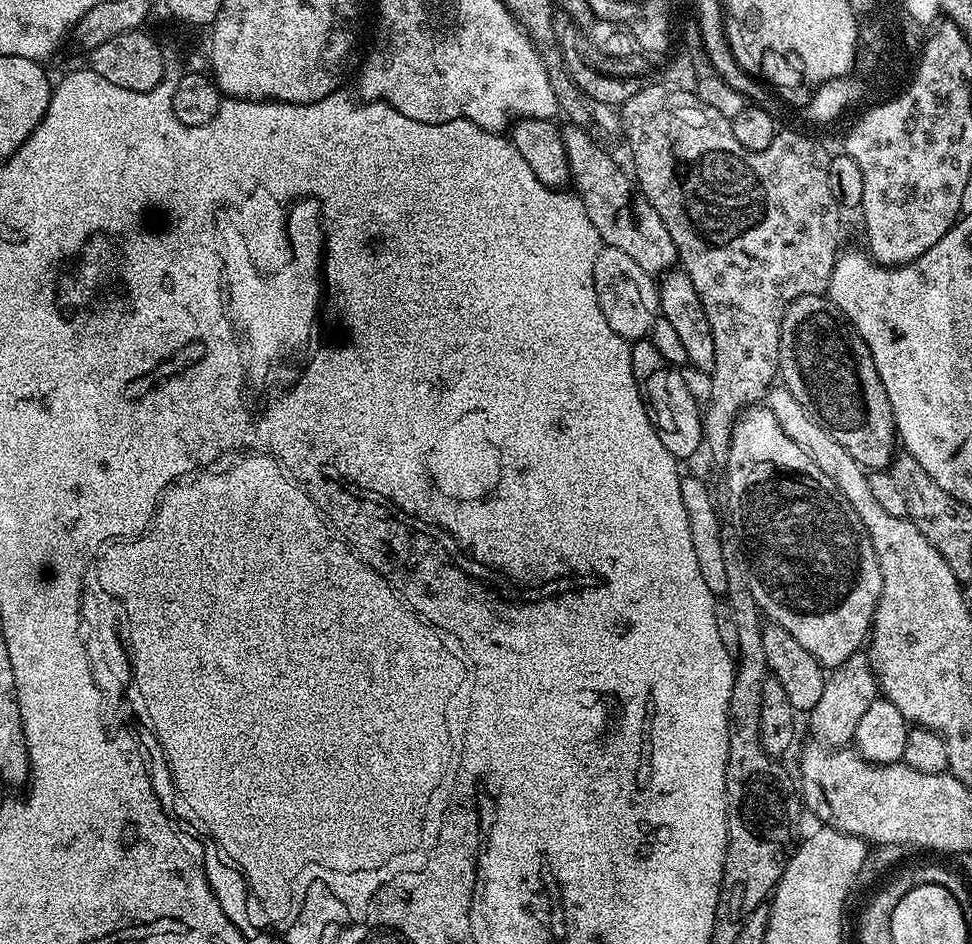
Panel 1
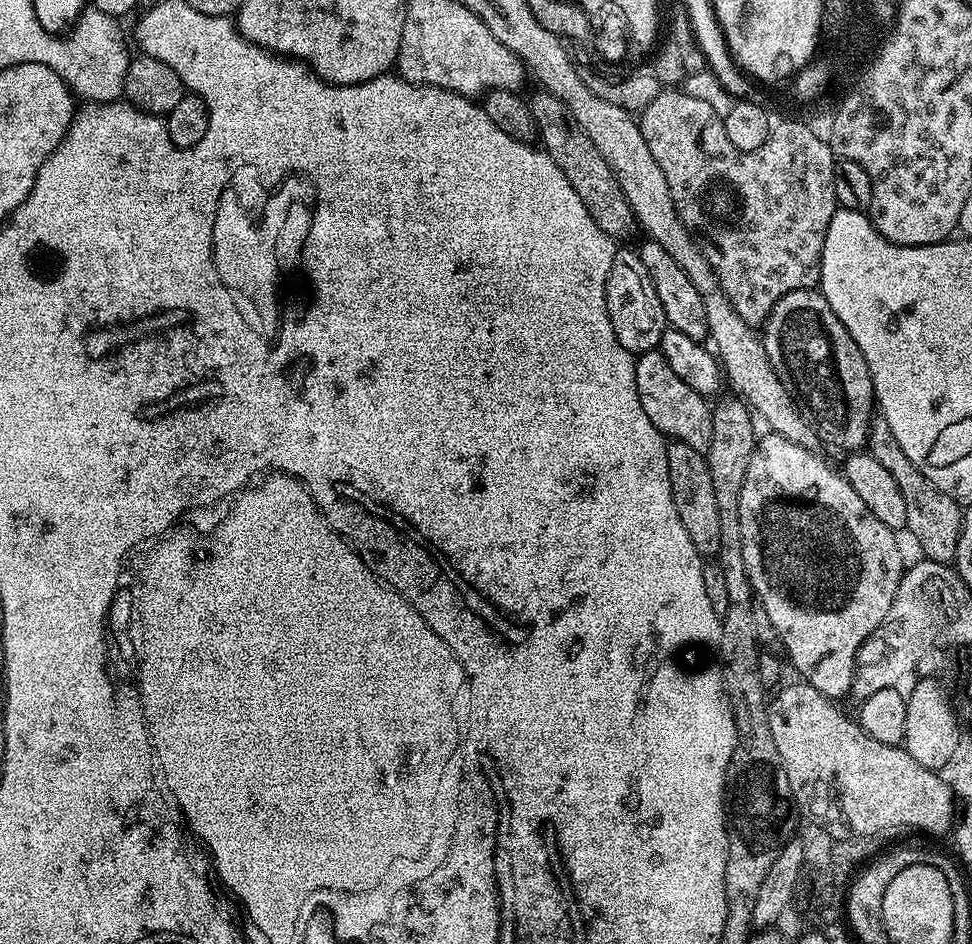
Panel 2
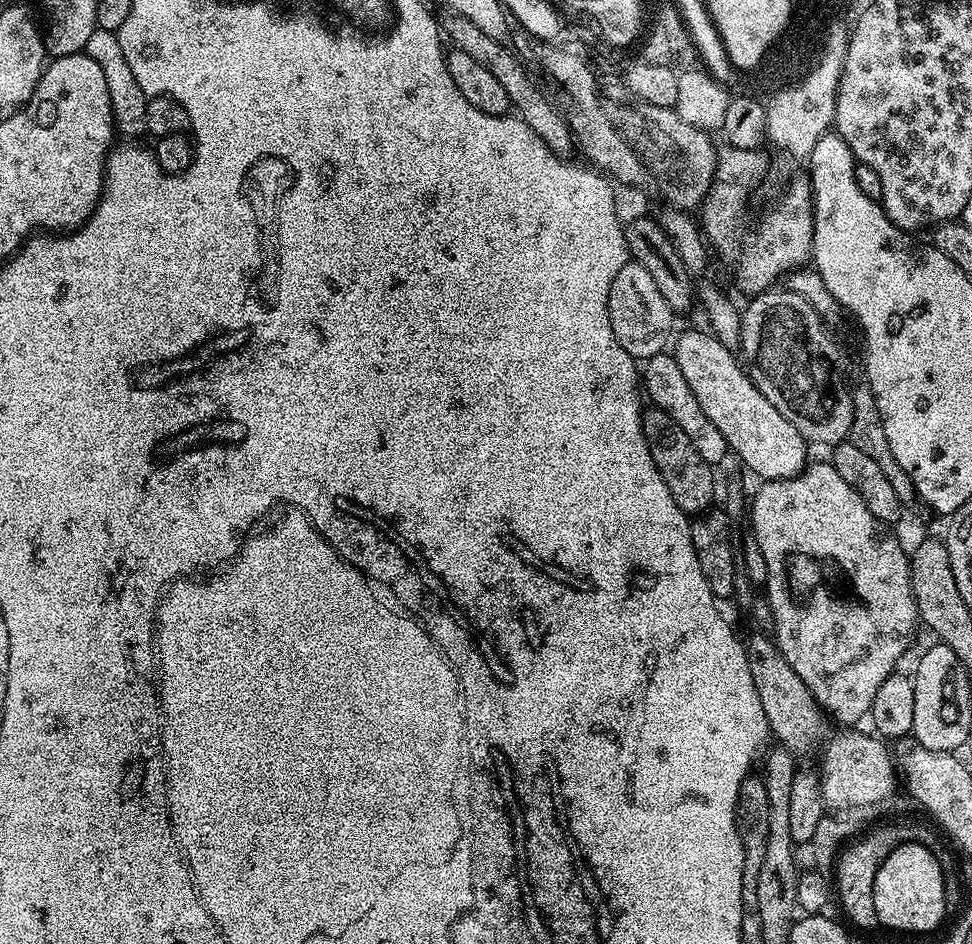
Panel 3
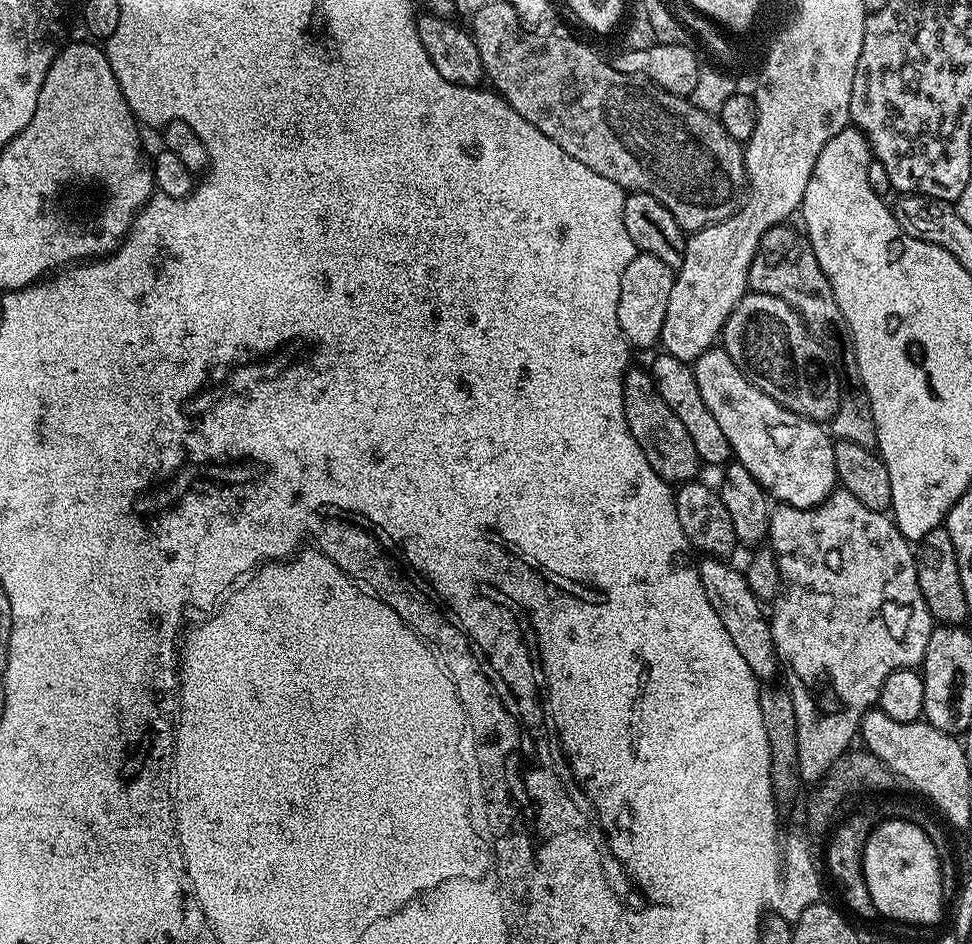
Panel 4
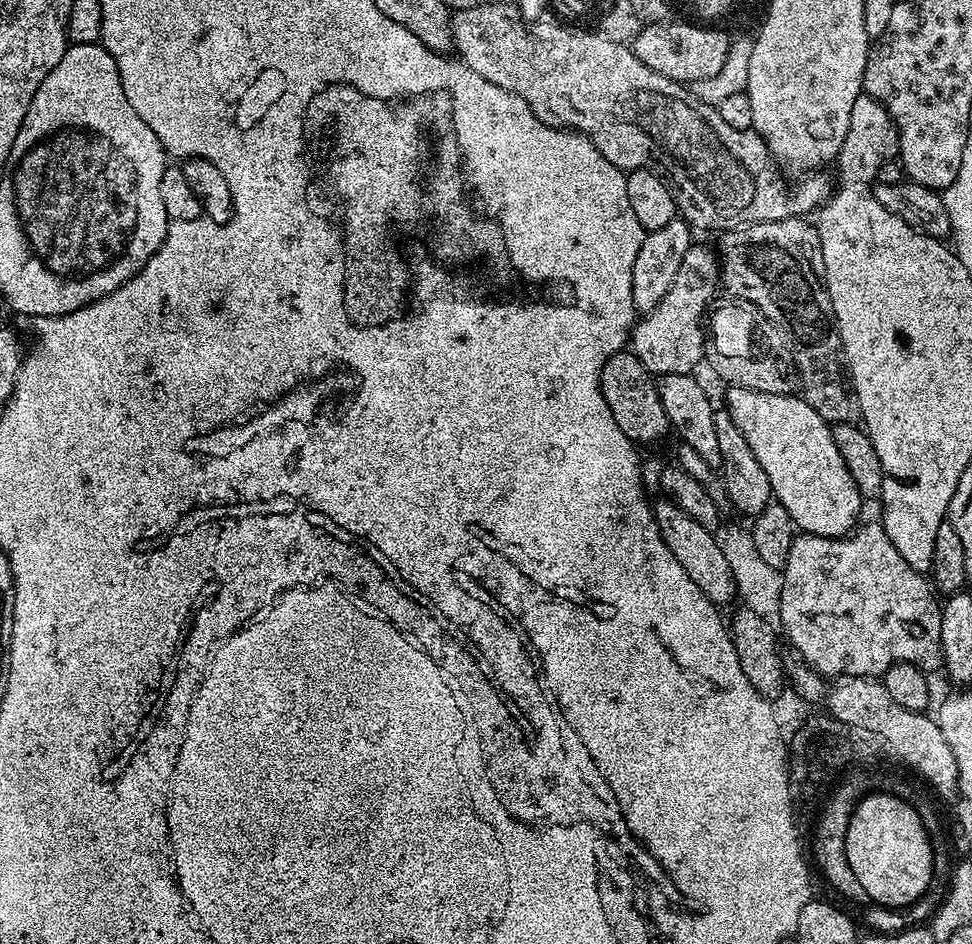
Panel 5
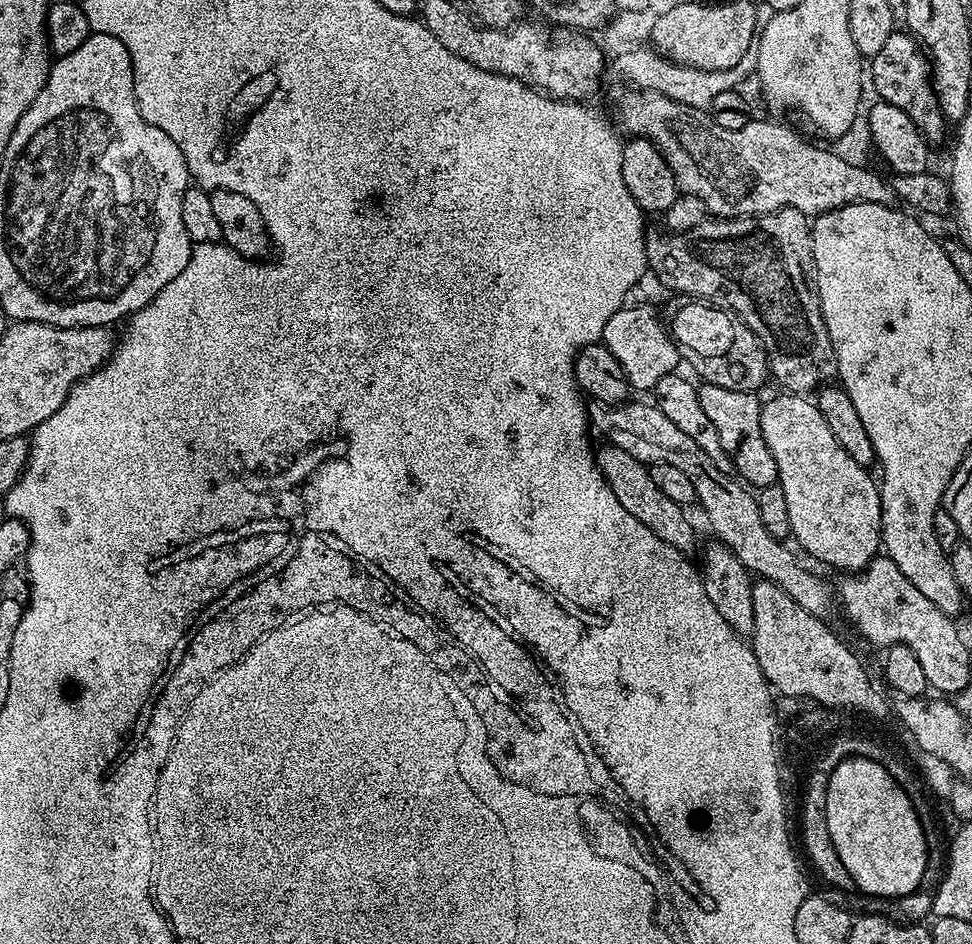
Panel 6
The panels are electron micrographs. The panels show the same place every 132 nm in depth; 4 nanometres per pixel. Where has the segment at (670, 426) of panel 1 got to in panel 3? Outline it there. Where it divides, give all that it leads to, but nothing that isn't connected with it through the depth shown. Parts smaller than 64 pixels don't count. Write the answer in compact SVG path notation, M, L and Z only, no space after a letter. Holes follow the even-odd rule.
M671 351L659 352L649 360L643 361L642 388L647 399L649 396L652 399L649 401L655 407L666 410L666 414L670 414L670 418L674 418L674 422L682 426L682 431L689 436L690 442L694 442L694 447L698 449L698 454L702 454L706 463L719 466L724 459L729 459L730 449L726 438L722 438L722 430L718 430L718 426L714 426L714 422L706 418L702 406L698 406L698 398L694 398L694 390L690 390L686 378L682 375L682 369L678 367L676 357Z

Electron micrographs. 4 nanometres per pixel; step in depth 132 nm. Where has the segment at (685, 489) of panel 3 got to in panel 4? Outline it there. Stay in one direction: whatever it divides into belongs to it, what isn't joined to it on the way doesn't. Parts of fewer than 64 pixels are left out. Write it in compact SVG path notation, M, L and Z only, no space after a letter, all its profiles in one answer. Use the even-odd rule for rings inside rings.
M636 366L629 367L624 373L624 409L630 434L642 446L642 454L646 454L646 462L654 466L654 474L666 483L679 486L695 480L701 474L702 461L698 458L698 450L694 450L694 441L686 431L686 426L666 402L662 402L662 394L658 394L658 386L654 382L651 371L644 372Z

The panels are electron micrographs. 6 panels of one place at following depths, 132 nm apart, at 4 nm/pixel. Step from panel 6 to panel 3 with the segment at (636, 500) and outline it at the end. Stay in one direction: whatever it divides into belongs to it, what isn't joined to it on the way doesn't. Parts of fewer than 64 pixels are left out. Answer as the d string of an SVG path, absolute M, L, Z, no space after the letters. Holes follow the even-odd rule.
M753 631L751 635L746 640L750 678L754 678L754 690L758 690L758 702L762 702L769 733L773 737L777 736L780 739L777 741L793 754L814 751L816 739L824 732L825 713L810 694L806 682L794 674L790 662L786 662L776 647L775 639L763 636L758 631Z

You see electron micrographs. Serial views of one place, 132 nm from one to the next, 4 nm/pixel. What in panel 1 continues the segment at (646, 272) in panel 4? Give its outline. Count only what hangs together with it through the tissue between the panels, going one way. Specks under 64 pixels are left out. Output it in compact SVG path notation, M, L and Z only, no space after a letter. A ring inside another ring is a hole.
M601 247L594 262L594 290L598 294L598 306L602 306L606 322L610 322L610 330L617 332L623 340L635 342L651 333L652 321L658 312L654 280L638 266L638 262L634 262L634 258L617 248Z

